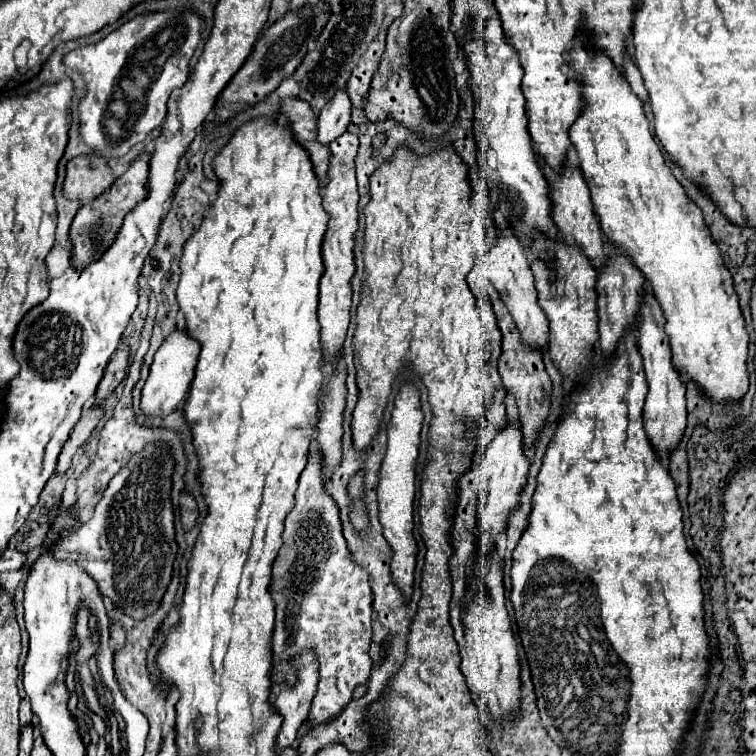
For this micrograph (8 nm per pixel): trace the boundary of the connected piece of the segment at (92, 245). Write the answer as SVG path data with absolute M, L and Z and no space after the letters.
M150 153L142 155L134 163L130 163L130 169L116 179L116 183L100 197L96 197L92 203L82 205L72 221L70 227L70 241L72 241L72 267L74 269L84 269L92 261L98 261L104 251L112 245L116 239L116 233L126 217L134 209L138 201L146 197L146 183L148 183L148 163L150 163Z

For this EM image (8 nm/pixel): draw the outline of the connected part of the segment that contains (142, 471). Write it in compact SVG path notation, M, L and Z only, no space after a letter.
M148 443L112 477L92 519L76 529L76 539L62 539L50 549L60 559L74 557L98 583L100 593L136 621L158 611L174 571L178 553L170 499L174 465L166 443Z

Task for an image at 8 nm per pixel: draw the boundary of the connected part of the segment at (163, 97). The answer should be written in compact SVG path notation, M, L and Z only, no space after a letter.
M154 13L154 15L140 15L132 21L126 21L116 31L106 35L102 41L78 47L64 57L64 63L70 69L78 69L86 81L88 93L80 101L80 133L92 149L100 151L106 161L122 157L142 141L150 131L158 129L166 117L166 103L170 93L176 87L182 87L188 79L188 63L194 55L194 49L200 41L200 27L202 19L192 13Z

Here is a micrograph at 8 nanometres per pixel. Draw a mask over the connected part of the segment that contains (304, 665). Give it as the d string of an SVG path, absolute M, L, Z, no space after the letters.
M300 653L294 687L280 687L272 705L282 715L282 729L276 735L276 753L292 745L296 731L308 717L312 697L316 695L316 663L310 653Z

